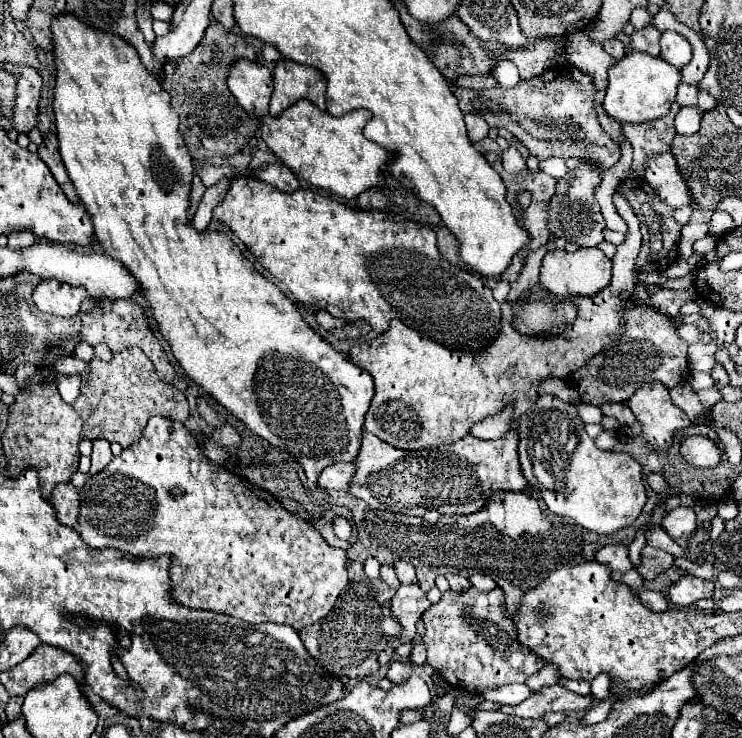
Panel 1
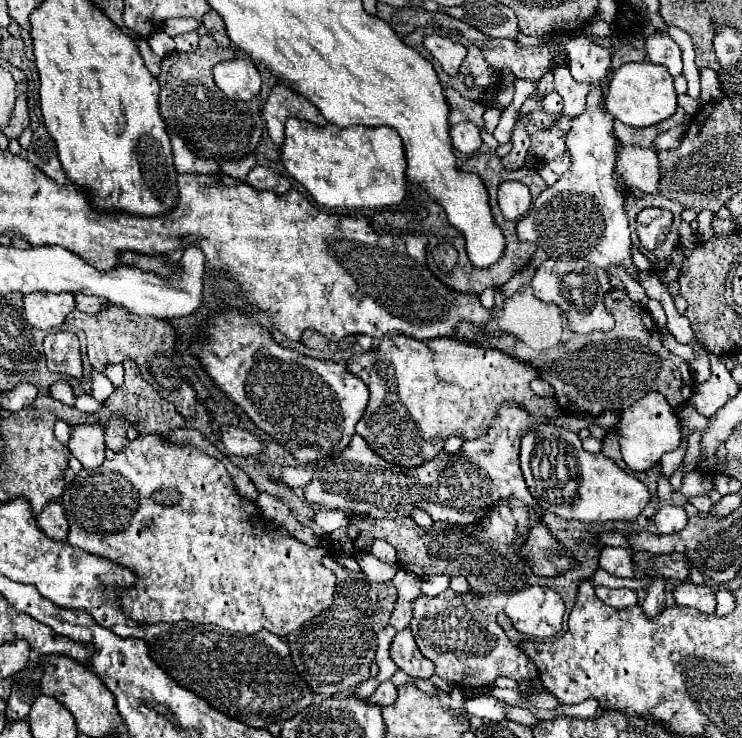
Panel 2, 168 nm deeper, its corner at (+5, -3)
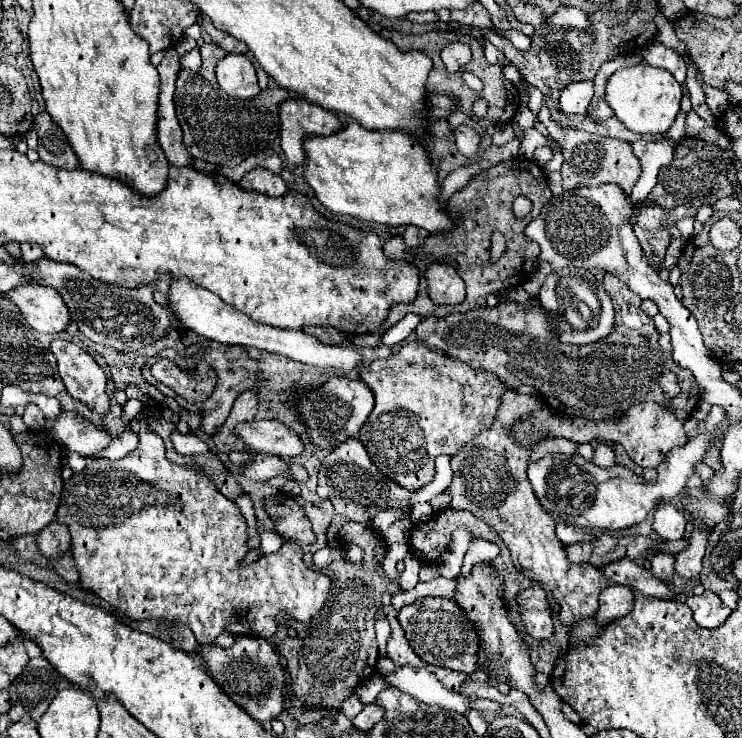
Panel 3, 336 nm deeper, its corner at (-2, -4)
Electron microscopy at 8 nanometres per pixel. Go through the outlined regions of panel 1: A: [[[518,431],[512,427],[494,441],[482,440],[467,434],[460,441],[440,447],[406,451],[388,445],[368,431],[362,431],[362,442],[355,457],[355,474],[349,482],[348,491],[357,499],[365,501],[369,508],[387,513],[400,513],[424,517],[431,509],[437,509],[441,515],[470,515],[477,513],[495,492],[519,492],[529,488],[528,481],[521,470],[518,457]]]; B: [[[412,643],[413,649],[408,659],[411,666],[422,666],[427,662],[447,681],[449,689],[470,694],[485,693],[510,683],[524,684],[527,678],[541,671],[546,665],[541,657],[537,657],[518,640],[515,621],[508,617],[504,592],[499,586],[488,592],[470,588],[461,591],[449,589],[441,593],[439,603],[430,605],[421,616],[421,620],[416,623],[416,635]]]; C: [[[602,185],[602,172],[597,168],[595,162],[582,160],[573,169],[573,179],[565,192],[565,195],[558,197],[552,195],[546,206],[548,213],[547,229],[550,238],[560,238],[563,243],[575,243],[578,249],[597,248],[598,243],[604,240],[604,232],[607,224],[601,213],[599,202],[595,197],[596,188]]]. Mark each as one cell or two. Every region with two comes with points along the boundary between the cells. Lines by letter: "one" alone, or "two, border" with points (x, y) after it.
A: one
B: two, border (421, 619), (424, 626), (422, 640), (425, 647), (426, 661)
C: one

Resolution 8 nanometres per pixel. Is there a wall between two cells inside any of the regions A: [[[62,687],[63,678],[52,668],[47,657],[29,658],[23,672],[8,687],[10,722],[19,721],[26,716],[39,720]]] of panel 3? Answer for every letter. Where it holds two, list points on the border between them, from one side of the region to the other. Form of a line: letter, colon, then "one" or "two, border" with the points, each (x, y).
A: one

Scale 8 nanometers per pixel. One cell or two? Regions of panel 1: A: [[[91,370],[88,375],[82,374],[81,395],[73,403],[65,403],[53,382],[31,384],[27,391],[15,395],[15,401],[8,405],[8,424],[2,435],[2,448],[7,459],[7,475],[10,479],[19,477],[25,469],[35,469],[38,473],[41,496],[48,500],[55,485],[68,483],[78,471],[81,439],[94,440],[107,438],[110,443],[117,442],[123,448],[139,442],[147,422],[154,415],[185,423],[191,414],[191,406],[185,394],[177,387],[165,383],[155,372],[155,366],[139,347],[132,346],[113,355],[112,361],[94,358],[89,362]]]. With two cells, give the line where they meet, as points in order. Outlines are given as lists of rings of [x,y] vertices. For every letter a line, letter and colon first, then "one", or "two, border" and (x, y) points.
A: one

